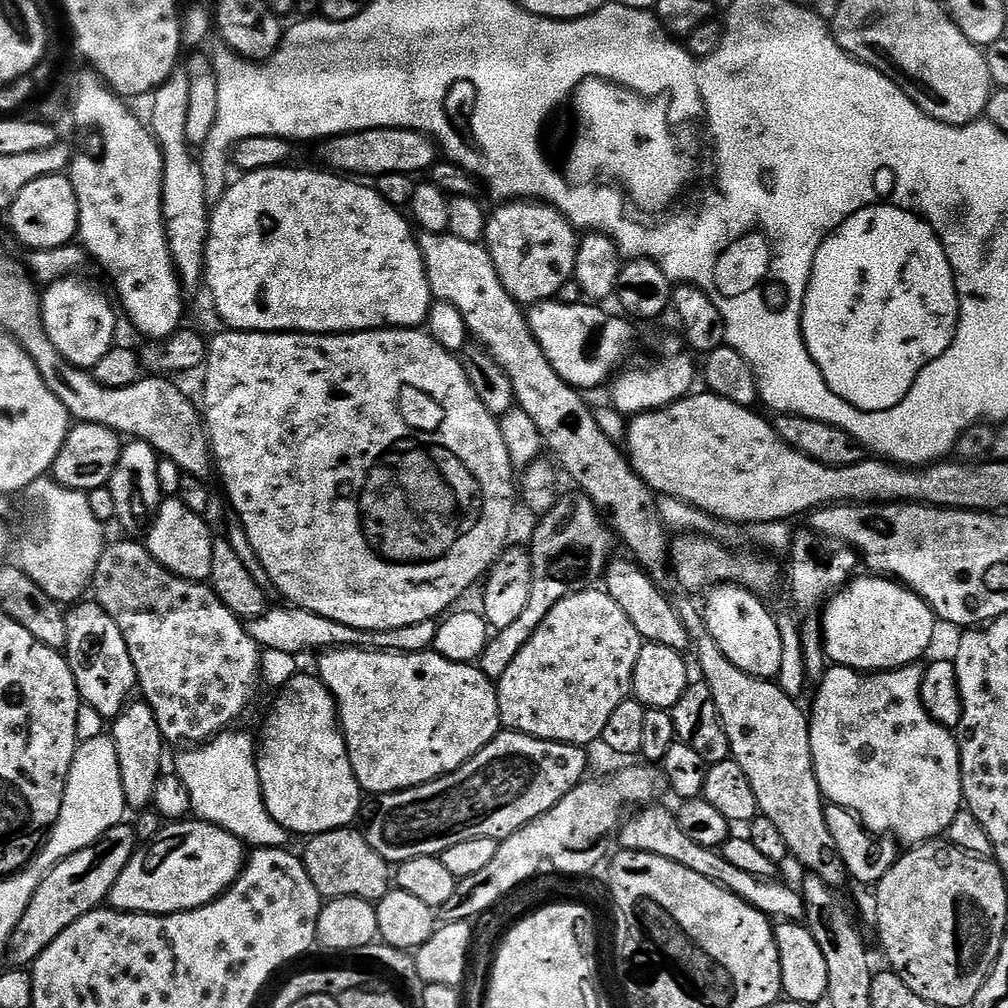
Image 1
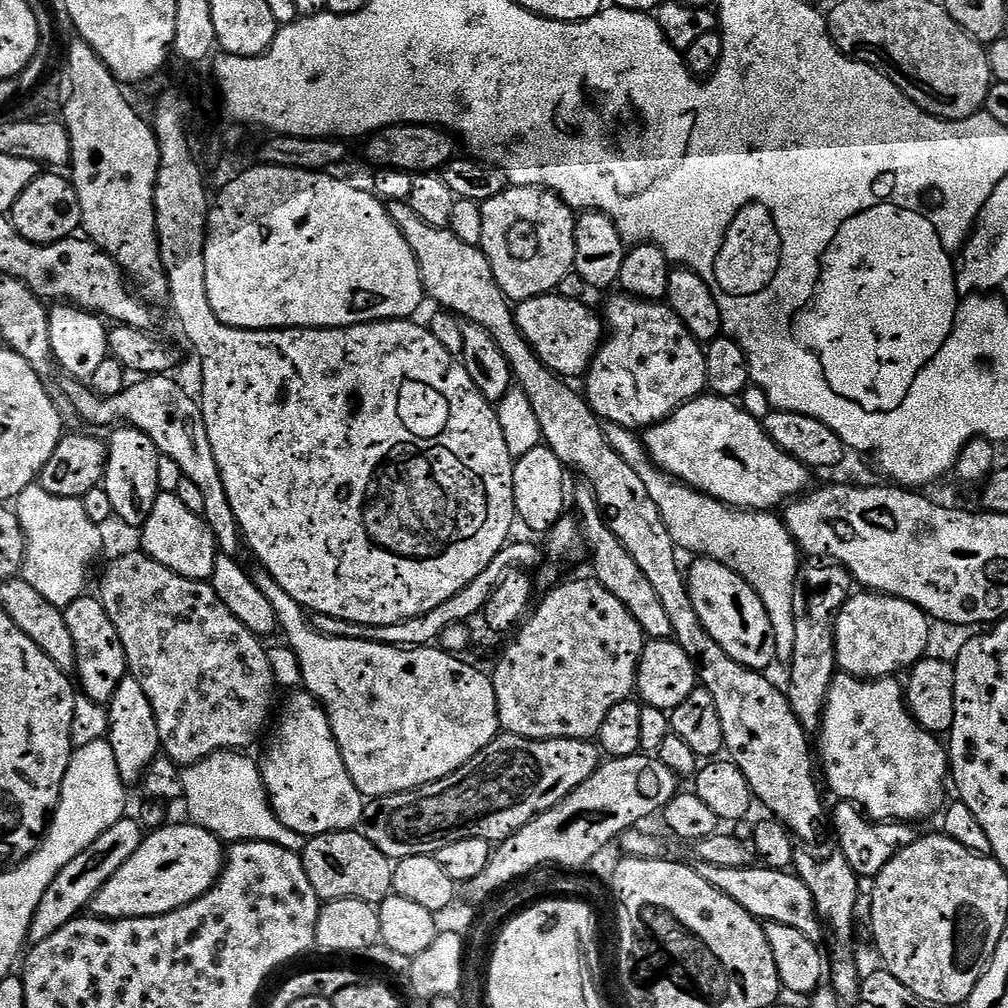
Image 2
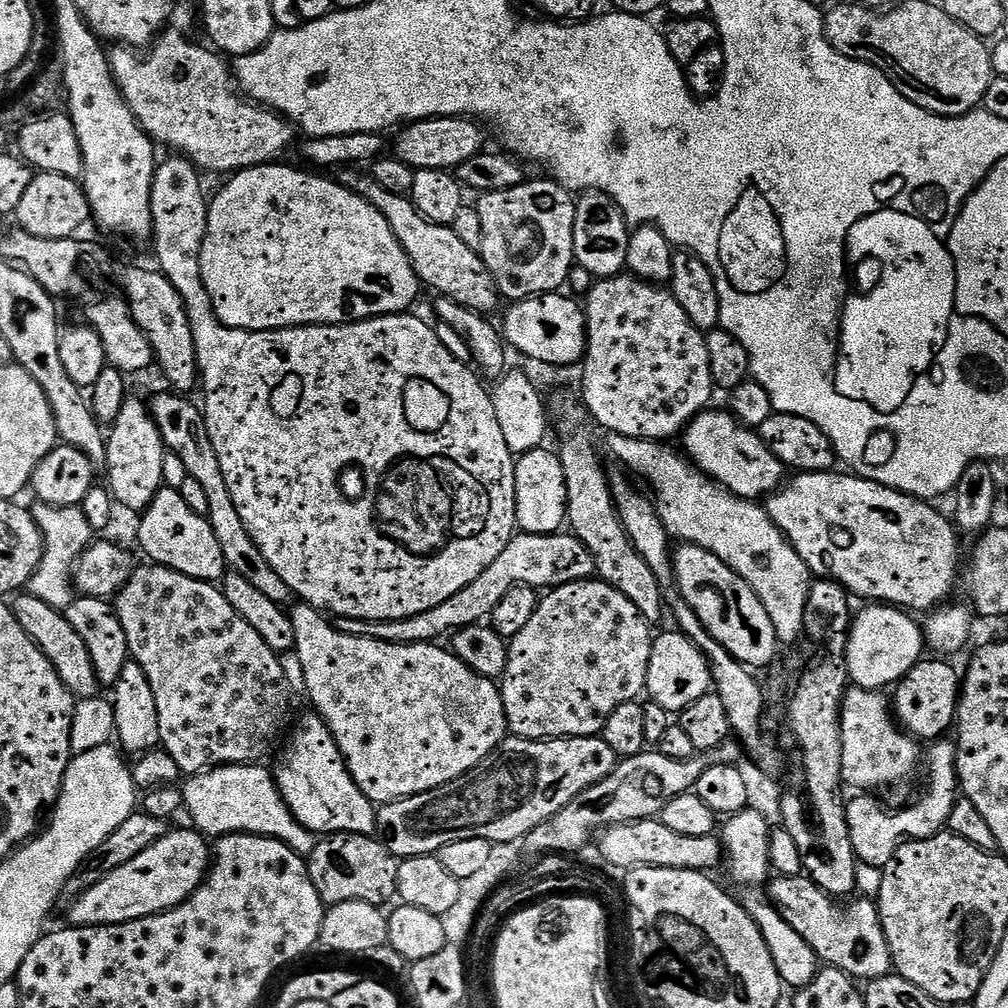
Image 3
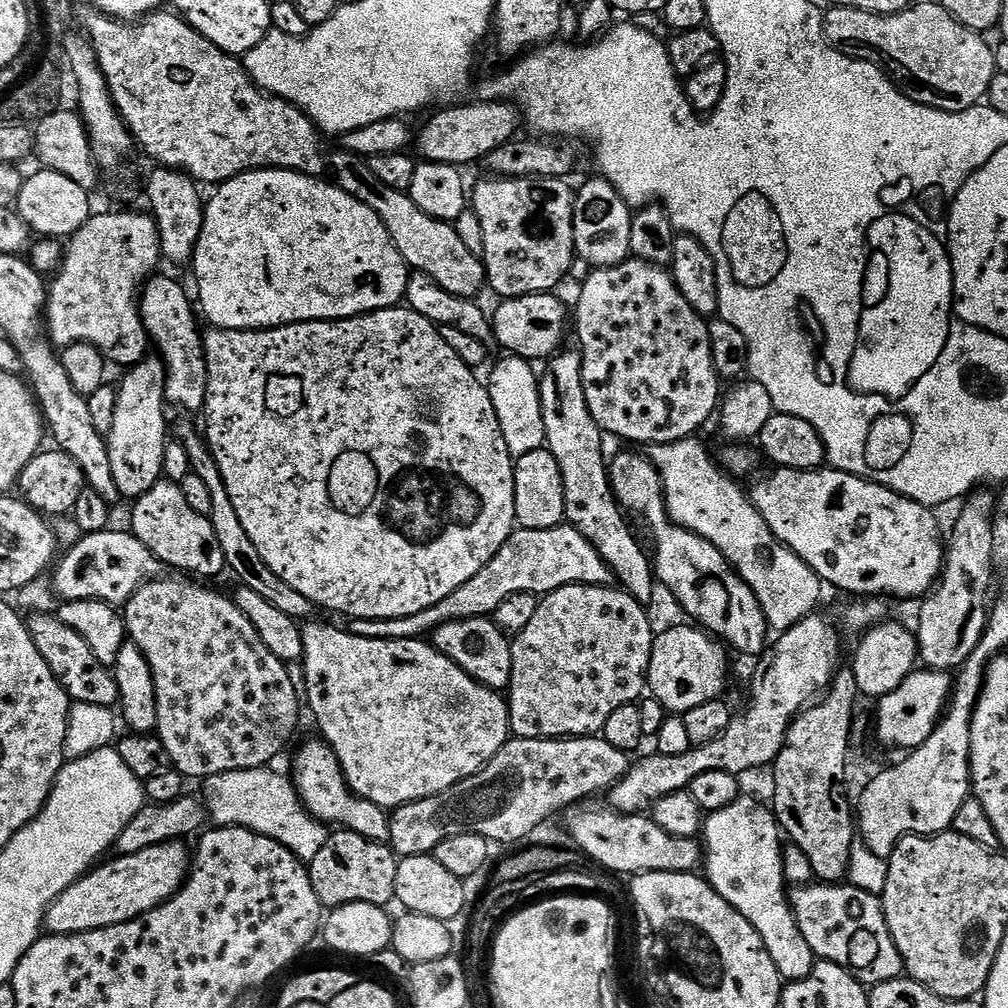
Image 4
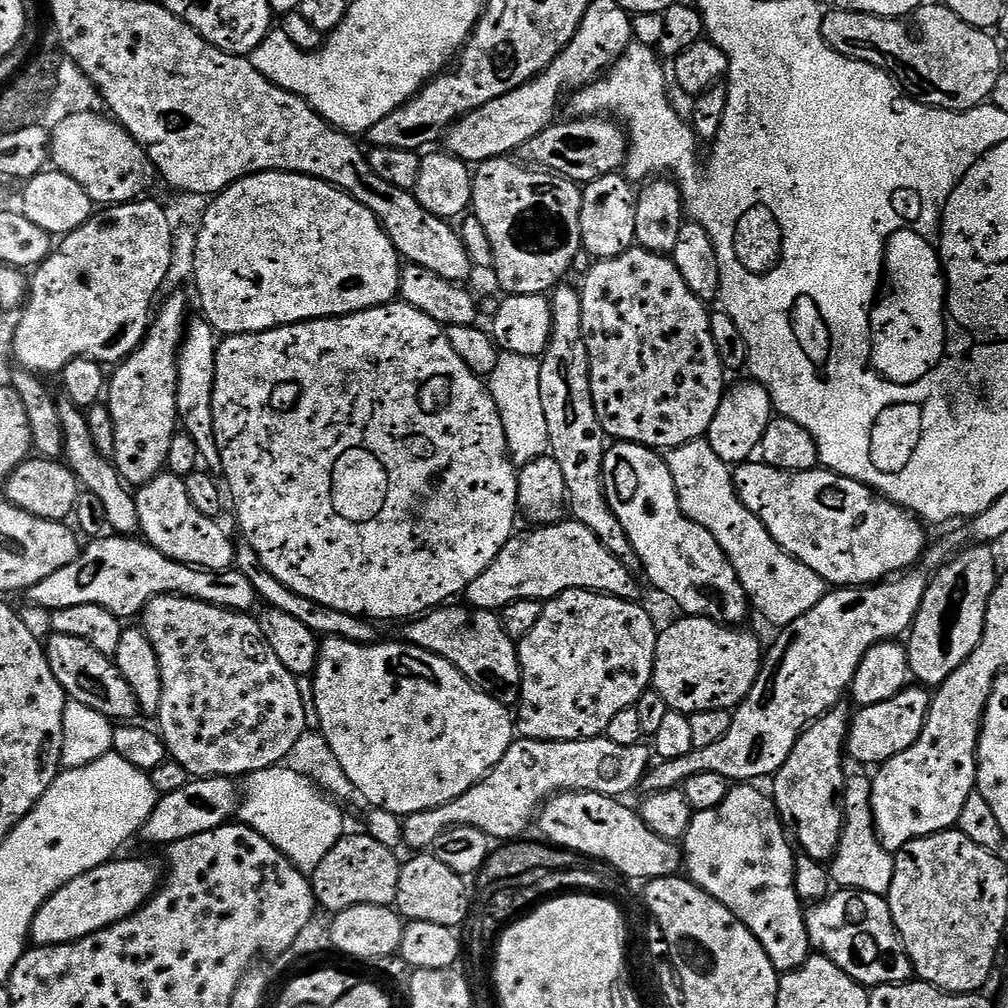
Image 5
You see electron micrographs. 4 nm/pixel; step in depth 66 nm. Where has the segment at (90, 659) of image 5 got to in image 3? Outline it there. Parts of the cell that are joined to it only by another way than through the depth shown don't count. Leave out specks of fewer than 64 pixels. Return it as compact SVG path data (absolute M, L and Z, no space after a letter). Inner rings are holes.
M20 594L15 597L16 601L11 601L12 612L18 618L18 626L26 630L26 634L46 654L50 666L62 678L62 682L68 687L77 700L89 700L95 696L100 696L102 685L96 677L94 662L90 662L90 650L86 650L86 642L82 642L78 630L70 626L70 622L64 617L63 612L56 612L42 598L34 598L31 594Z

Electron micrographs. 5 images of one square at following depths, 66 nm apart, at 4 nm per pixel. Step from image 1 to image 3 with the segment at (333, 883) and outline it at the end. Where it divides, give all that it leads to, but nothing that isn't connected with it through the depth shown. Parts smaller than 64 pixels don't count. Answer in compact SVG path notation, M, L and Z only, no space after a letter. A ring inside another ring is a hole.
M334 832L325 835L307 857L310 882L318 890L325 905L342 902L366 902L384 906L387 900L397 899L398 866L400 860L375 835L363 836L353 832Z

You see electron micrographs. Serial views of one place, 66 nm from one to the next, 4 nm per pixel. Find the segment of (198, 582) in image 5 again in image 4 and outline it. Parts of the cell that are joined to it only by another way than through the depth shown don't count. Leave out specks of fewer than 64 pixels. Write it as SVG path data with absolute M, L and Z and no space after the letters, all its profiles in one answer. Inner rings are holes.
M131 531L102 532L81 535L77 544L59 557L50 579L57 597L65 600L97 600L123 606L147 581L163 577L166 565L160 561Z

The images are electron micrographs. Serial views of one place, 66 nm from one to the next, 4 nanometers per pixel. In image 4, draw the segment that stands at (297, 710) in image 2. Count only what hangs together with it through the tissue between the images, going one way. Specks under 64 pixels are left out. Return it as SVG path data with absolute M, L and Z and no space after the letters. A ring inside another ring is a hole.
M315 739L294 756L290 764L290 779L295 784L296 793L300 795L308 813L329 826L339 826L349 832L362 834L368 840L388 844L391 841L389 813L377 804L361 800L355 795L348 786L348 779L344 777L344 771L334 750L329 744L325 744L323 739Z

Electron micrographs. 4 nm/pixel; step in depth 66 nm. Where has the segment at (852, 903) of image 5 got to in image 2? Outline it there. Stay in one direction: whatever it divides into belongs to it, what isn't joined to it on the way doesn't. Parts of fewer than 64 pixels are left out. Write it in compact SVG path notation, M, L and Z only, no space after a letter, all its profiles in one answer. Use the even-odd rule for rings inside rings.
M697 863L695 870L699 876L706 878L706 882L710 882L710 886L714 886L714 890L718 890L722 894L726 894L726 898L738 902L738 906L742 906L742 910L746 910L757 920L769 924L790 926L811 940L819 941L821 939L822 925L820 916L816 913L814 898L807 888L806 882L802 882L802 878L797 876L795 871L763 866L731 868L730 866L710 866L702 863Z

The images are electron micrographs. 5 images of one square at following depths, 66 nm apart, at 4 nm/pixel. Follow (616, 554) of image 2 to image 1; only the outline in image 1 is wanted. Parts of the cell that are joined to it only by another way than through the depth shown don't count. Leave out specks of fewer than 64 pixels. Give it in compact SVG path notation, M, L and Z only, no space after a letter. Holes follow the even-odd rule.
M616 558L609 563L602 576L603 591L607 592L610 598L614 598L614 602L618 602L618 606L622 606L626 618L630 618L630 622L634 622L634 630L638 630L641 641L670 646L670 650L681 654L687 653L690 648L688 631L686 626L682 626L675 603L671 599L668 601L660 593L660 588L656 585L659 583L649 576L639 564L631 559L628 560Z

